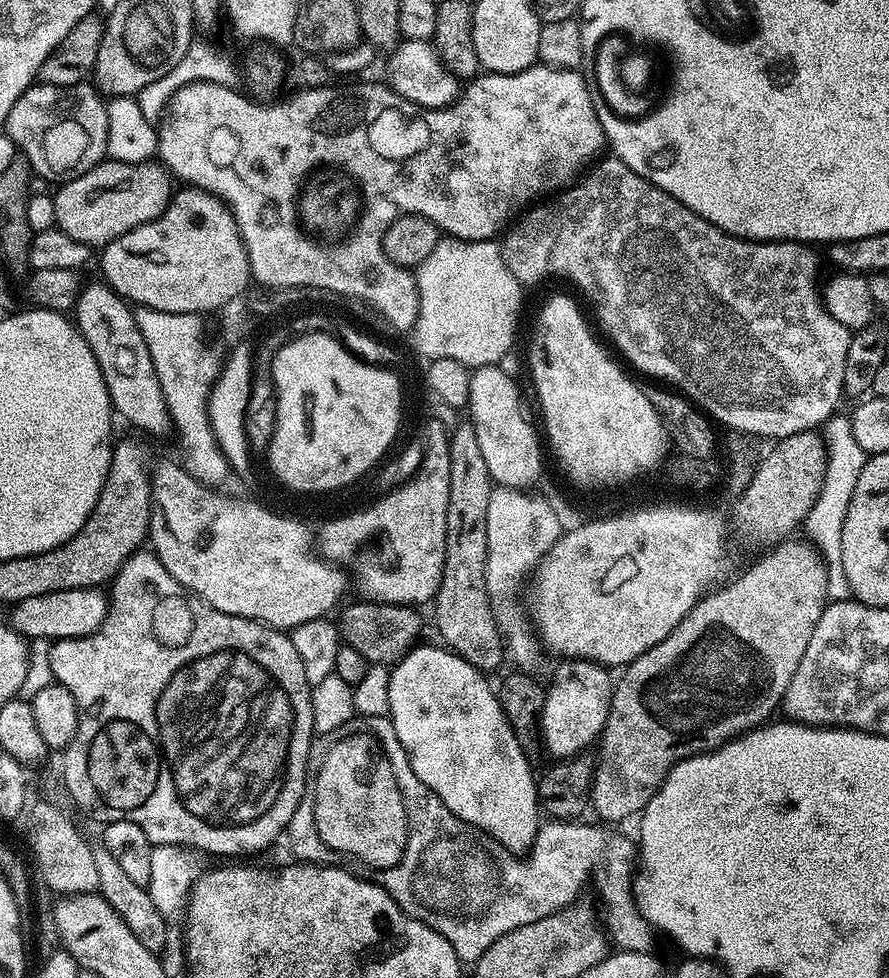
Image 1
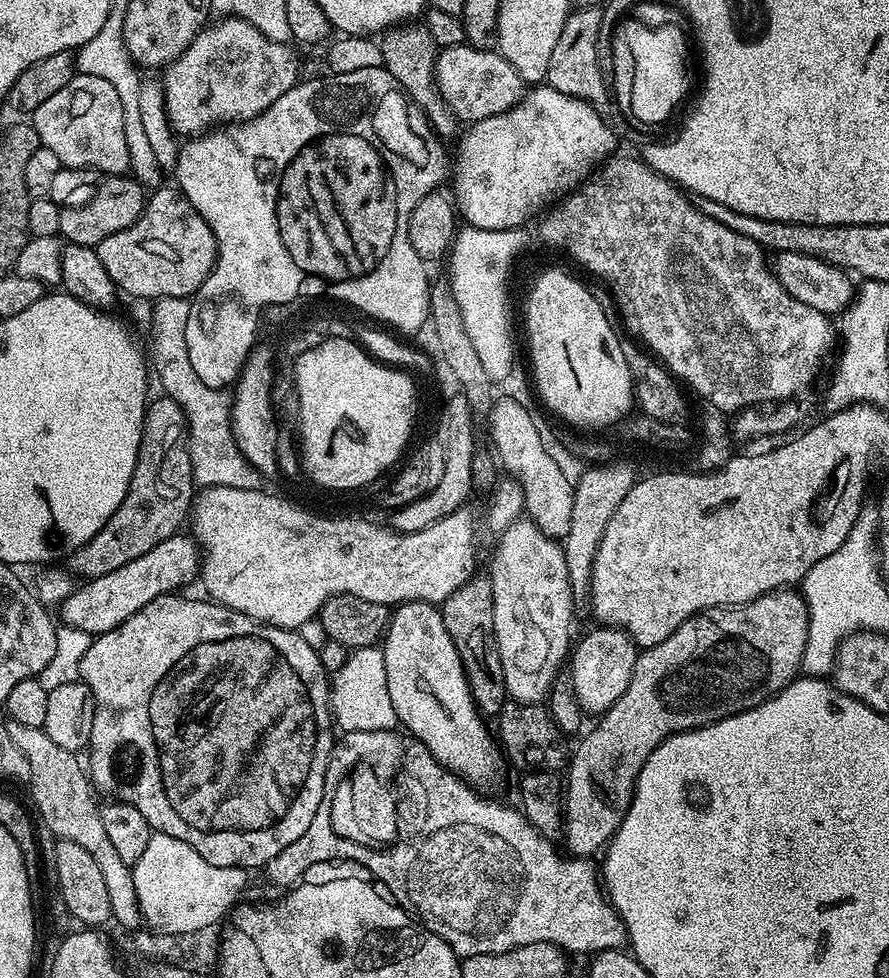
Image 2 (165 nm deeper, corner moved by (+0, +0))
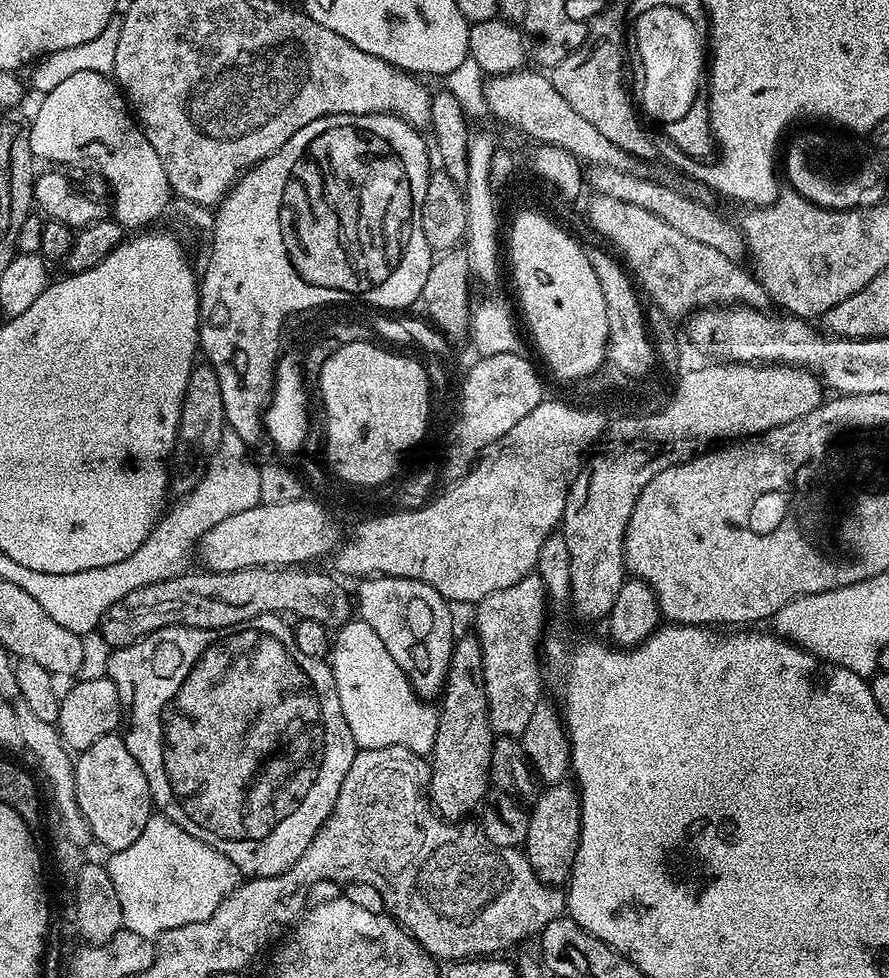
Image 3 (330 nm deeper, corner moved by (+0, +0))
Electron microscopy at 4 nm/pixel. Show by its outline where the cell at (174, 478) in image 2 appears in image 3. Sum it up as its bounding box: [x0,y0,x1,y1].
[170,362,226,494]

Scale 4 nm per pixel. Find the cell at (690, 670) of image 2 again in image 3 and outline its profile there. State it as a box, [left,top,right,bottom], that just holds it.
[523,783,580,886]

